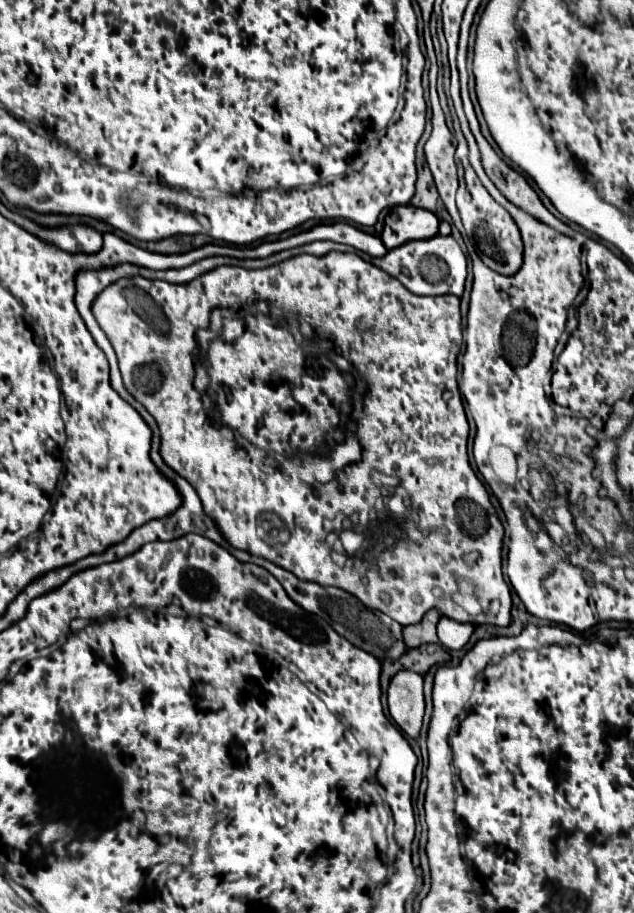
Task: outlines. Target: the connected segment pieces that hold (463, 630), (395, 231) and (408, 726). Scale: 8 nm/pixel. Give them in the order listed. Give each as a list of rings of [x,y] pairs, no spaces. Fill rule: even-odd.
[[[442,617],[437,625],[439,642],[446,645],[448,649],[462,649],[468,643],[472,631],[474,631],[474,625],[458,623],[448,617]]]
[[[396,205],[386,217],[382,243],[386,249],[400,247],[408,241],[424,241],[438,235],[438,217],[414,205]]]
[[[398,671],[388,687],[388,711],[394,723],[412,739],[418,737],[424,717],[422,677],[414,671]]]

